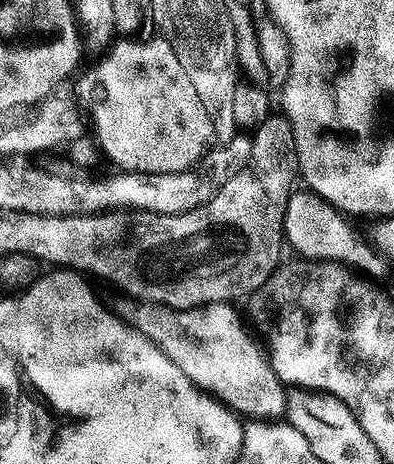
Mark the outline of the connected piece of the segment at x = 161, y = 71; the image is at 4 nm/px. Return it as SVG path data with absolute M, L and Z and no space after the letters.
M152 36L152 41L135 41L139 39L119 39L112 44L111 48L102 54L100 65L89 70L79 81L79 93L83 100L89 101L89 109L95 123L94 136L97 143L102 149L104 156L107 156L116 164L116 168L120 170L135 173L176 173L177 171L185 171L191 169L202 159L203 154L212 148L215 132L213 131L213 123L209 123L209 115L205 112L205 106L201 104L200 97L193 87L193 82L189 80L189 75L185 75L185 67L181 67L181 63L177 59L177 55L173 55L173 47L170 43L163 40L162 37Z

